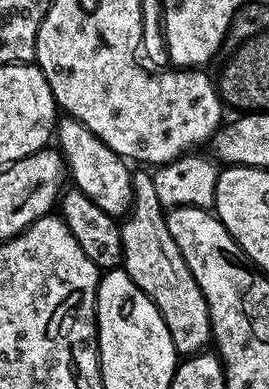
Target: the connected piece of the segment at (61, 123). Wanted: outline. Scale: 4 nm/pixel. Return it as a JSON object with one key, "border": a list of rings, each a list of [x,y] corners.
{"border":[[[62,118],[57,121],[56,144],[65,160],[69,179],[74,179],[73,187],[92,198],[92,202],[96,202],[96,206],[100,206],[104,214],[115,218],[125,217],[134,197],[131,165],[107,144],[100,142],[100,138],[96,138],[96,134],[92,134],[92,130],[88,130],[88,126],[84,126],[78,120]]]}

